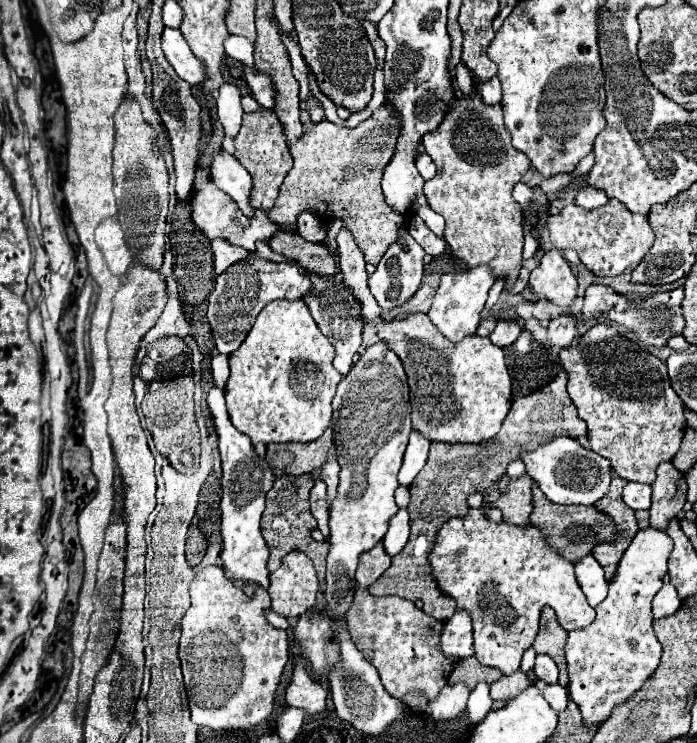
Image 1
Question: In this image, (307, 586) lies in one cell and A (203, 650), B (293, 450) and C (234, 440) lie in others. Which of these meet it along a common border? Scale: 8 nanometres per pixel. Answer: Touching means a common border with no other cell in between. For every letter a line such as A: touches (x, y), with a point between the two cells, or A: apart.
A: touches (268, 597)
B: apart
C: touches (269, 580)

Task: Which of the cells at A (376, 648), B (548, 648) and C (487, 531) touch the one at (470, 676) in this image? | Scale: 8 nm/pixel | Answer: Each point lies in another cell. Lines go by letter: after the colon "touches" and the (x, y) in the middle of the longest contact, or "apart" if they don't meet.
A: touches (451, 671)
B: apart
C: touches (487, 665)

